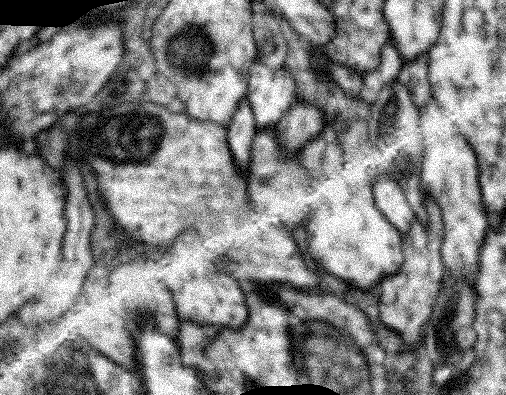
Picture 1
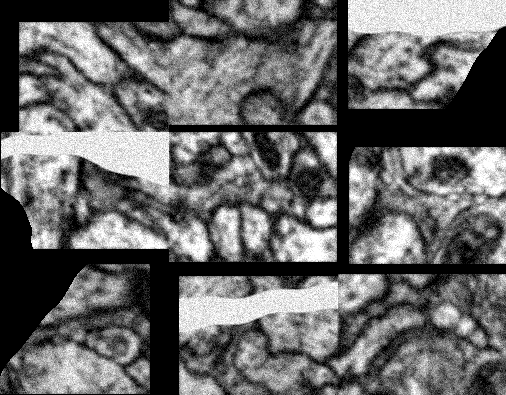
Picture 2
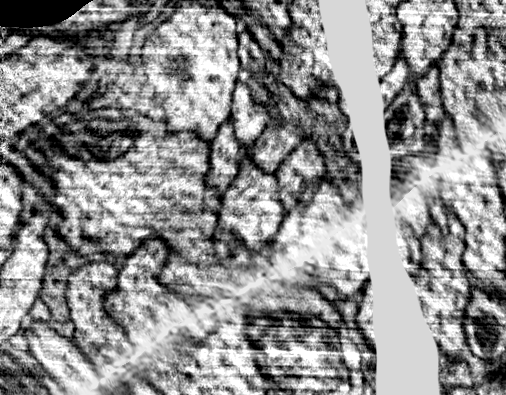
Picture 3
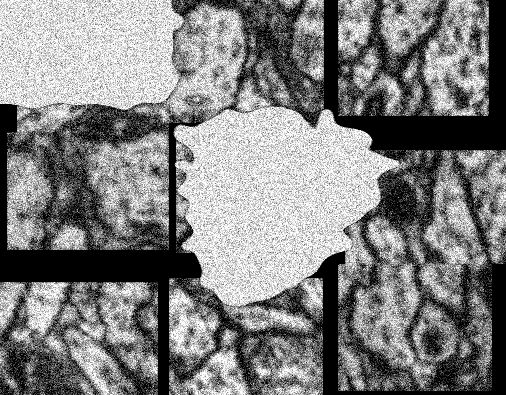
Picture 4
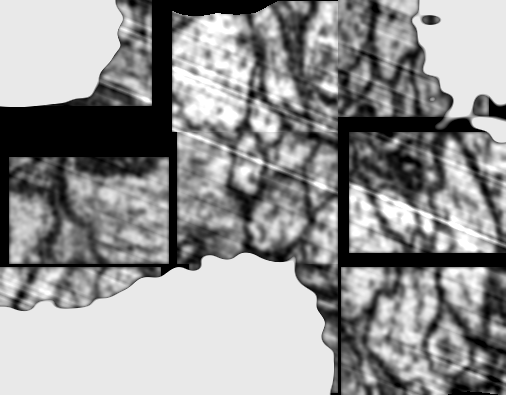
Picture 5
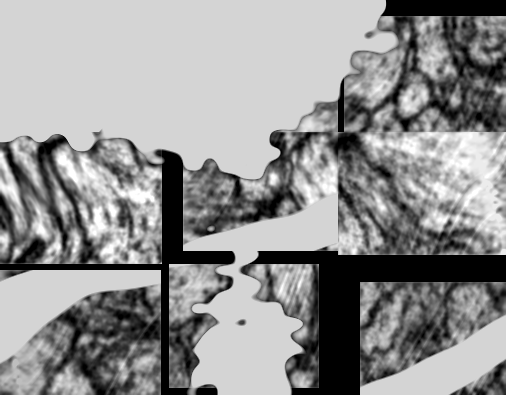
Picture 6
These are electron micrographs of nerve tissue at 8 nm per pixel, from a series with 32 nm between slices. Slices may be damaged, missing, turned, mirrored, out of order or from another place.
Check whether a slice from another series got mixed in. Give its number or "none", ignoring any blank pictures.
none

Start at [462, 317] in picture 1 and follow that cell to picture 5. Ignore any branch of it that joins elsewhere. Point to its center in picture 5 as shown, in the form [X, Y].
[452, 355]

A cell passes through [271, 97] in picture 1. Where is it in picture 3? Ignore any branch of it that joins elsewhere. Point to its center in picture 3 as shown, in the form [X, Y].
[249, 123]

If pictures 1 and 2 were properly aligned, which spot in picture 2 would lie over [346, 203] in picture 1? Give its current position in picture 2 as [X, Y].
[300, 251]

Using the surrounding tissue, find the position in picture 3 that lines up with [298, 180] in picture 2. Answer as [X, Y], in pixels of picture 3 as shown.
[396, 169]

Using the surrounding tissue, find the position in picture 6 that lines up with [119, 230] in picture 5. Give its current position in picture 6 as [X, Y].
[430, 182]

